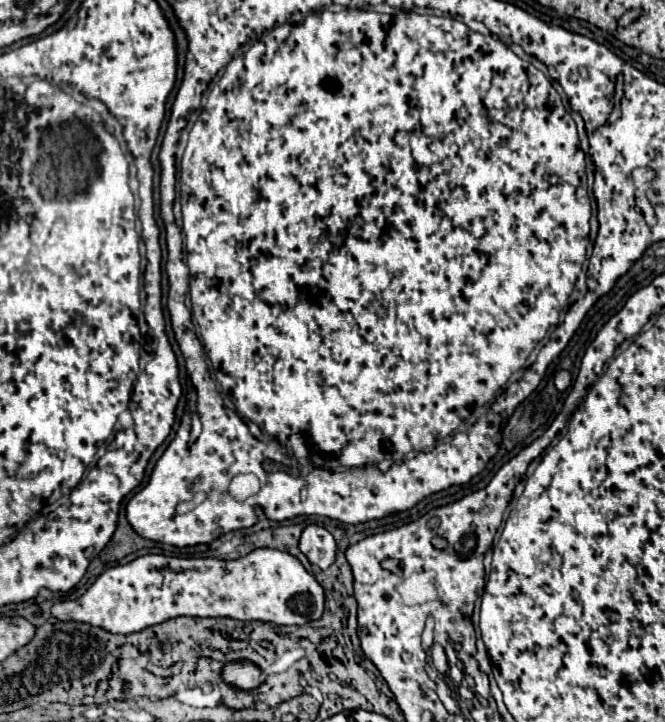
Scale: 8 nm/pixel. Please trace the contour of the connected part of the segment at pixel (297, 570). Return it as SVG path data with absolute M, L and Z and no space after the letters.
M258 548L248 556L238 560L216 560L216 558L174 558L160 554L140 556L124 566L108 568L98 580L76 600L56 602L52 606L52 616L56 620L84 622L90 626L104 628L112 634L132 634L144 628L162 624L176 616L196 616L196 618L236 618L236 620L262 620L272 624L308 624L322 618L324 614L324 588L316 582L298 558L288 552Z

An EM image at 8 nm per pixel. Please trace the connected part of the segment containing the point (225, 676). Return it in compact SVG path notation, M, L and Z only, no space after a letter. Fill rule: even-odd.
M234 660L224 664L220 678L236 690L250 692L262 684L262 668L250 660Z

